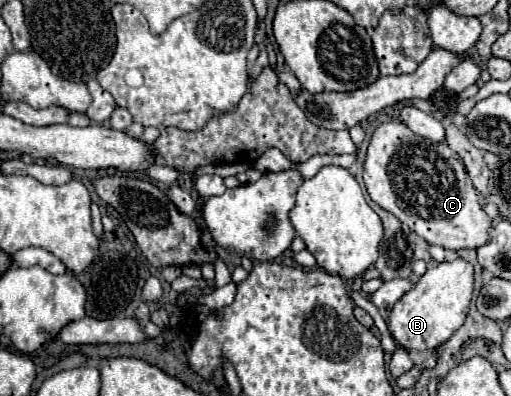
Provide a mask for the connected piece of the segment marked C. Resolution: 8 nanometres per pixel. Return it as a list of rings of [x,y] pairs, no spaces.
[[[387,121],[379,125],[371,137],[367,159],[365,159],[365,187],[369,197],[385,211],[393,213],[403,225],[407,225],[413,233],[423,237],[427,243],[439,245],[443,249],[459,251],[459,249],[477,249],[489,243],[489,231],[493,227],[493,219],[483,211],[477,191],[471,185],[471,179],[465,171],[459,155],[449,149],[447,143],[433,143],[425,137],[415,135],[401,121]]]

